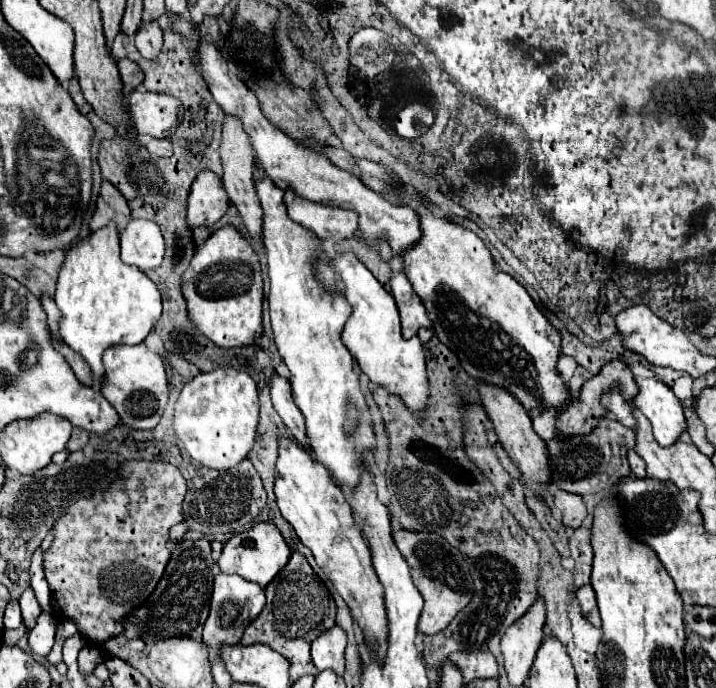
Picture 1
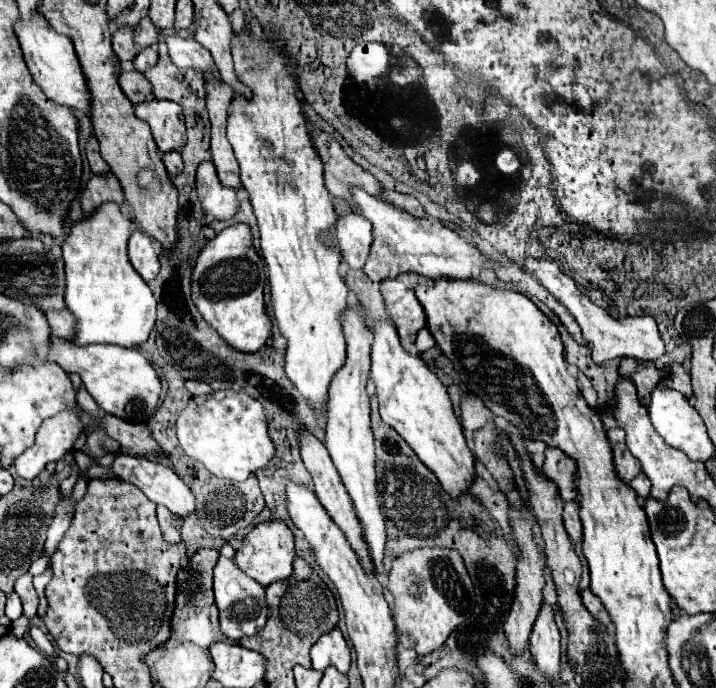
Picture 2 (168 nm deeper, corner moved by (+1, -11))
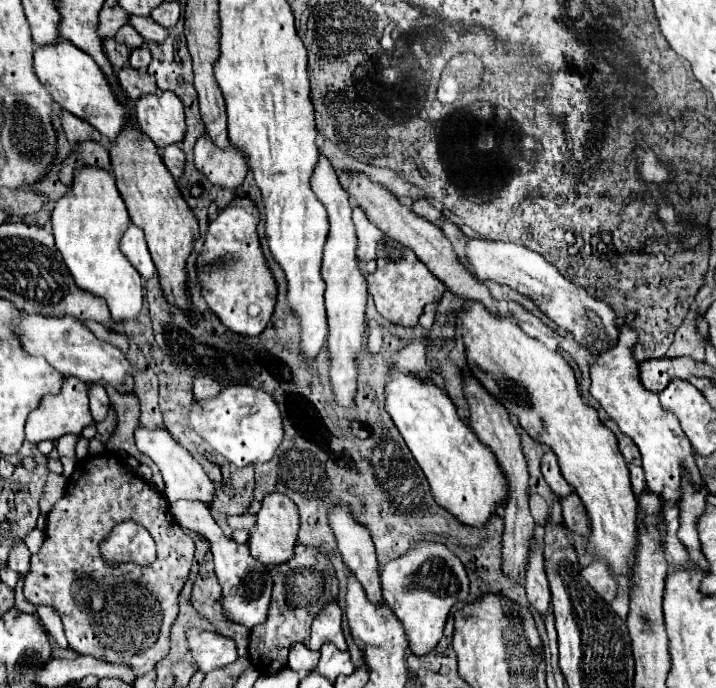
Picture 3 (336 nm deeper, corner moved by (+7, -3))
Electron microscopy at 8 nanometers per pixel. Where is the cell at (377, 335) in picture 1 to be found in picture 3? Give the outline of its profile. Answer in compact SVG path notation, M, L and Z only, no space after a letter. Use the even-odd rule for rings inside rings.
M392 366L392 380L386 386L386 410L390 412L396 428L400 430L406 446L410 448L414 460L422 468L422 472L430 484L434 502L440 504L444 510L448 510L452 516L456 516L456 520L460 524L466 524L472 528L484 528L486 522L492 518L492 514L496 514L498 506L502 506L508 500L508 480L506 480L496 456L492 456L494 452L488 450L486 444L480 444L480 440L472 432L472 428L468 428L462 422L462 418L458 416L456 406L452 404L448 394L442 388L438 388L434 382L428 382L428 380L420 382L414 376L404 376L400 370L396 370Z

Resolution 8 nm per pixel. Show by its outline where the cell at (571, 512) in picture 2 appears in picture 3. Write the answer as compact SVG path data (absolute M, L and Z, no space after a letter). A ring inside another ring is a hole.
M570 494L562 500L562 516L566 528L570 528L578 536L588 536L590 534L590 522L584 510L584 504L576 494Z

